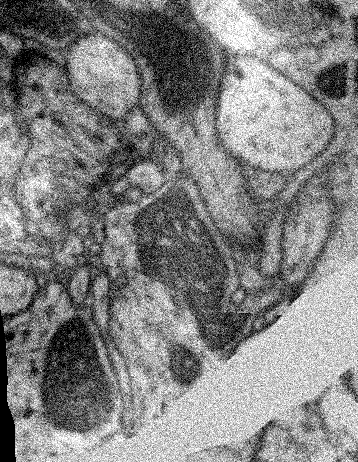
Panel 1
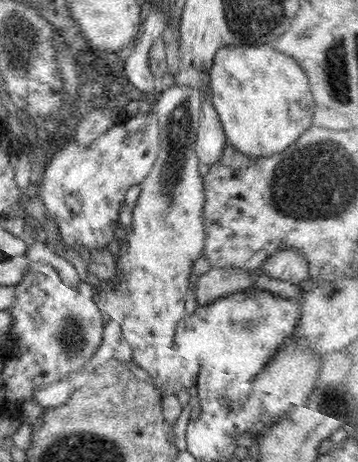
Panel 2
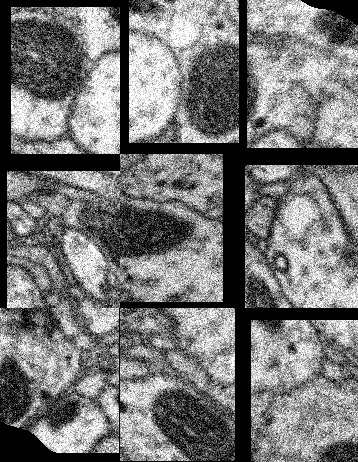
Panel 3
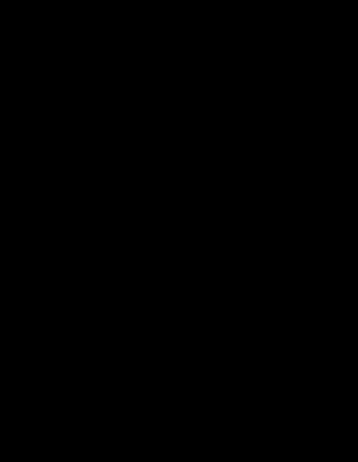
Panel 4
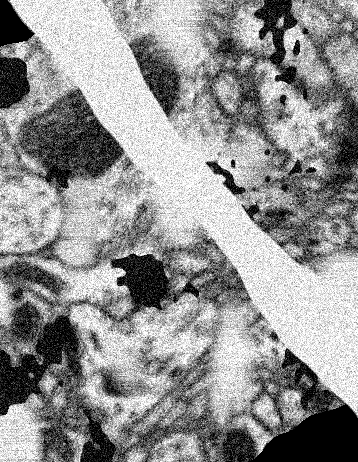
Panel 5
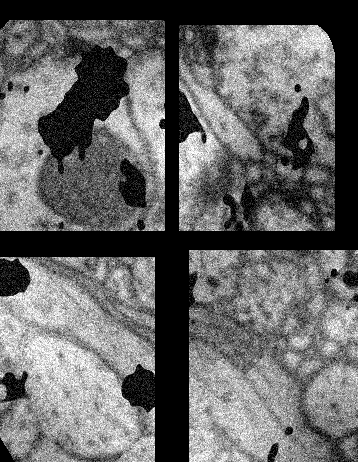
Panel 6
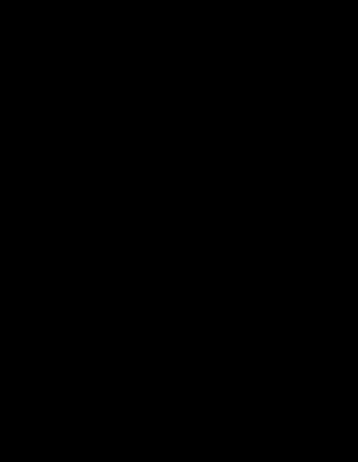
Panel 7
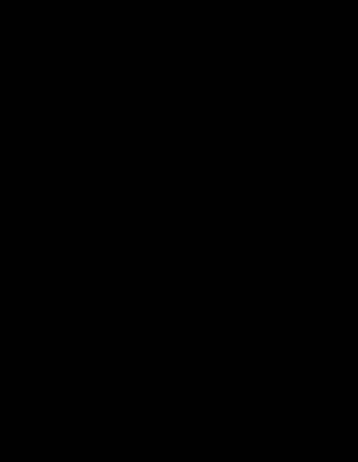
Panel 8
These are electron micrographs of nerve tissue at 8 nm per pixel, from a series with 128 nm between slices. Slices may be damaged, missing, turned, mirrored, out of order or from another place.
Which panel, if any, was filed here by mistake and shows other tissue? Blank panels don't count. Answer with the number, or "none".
none

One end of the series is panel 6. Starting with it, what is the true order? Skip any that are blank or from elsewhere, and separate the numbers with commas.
6, 1, 3, 2, 5

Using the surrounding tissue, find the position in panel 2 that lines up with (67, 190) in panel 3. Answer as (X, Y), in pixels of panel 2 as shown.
(191, 89)

